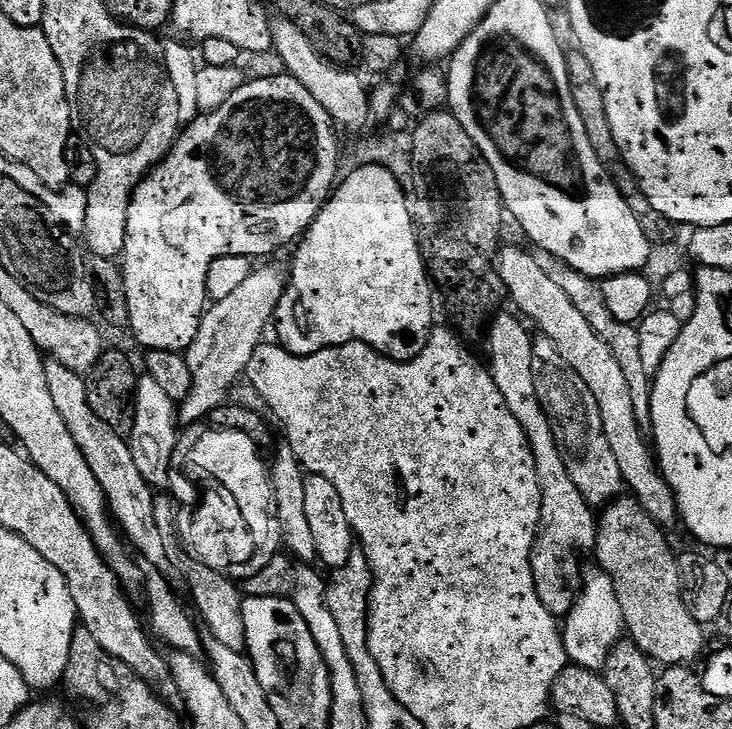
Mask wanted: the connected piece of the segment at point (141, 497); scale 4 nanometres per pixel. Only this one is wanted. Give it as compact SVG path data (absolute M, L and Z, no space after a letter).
M51 358L45 359L46 386L54 398L54 406L58 406L58 414L62 414L62 422L74 434L74 442L78 442L78 450L82 450L82 458L90 462L90 470L94 470L94 478L98 478L98 486L108 499L109 513L122 531L123 537L131 547L141 552L159 575L171 577L174 569L170 558L166 558L166 549L162 542L158 525L154 520L154 489L142 478L137 464L134 462L131 443L125 437L114 434L94 410L90 410L90 398L85 377L81 373L70 370L70 366L62 366L62 362Z

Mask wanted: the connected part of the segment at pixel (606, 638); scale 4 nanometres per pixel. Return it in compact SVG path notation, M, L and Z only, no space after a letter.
M598 566L584 568L584 586L575 607L568 612L562 624L564 649L569 661L575 667L591 670L603 669L608 661L612 647L620 643L625 635L622 606L618 603L618 593L614 590L614 582Z

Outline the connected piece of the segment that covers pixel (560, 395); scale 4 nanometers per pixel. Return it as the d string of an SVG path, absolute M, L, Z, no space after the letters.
M537 335L532 345L538 398L552 423L566 468L570 470L578 490L582 490L582 498L586 498L593 509L603 509L625 491L626 485L622 470L618 470L618 462L610 451L606 430L602 430L602 410L598 410L598 402L594 394L590 394L590 386L586 386L586 382L578 378L574 366L570 366L566 358L558 354L558 346L554 346L550 338Z

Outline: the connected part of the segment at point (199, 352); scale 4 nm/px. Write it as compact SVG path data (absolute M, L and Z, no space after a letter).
M257 267L236 290L231 291L228 298L213 303L207 309L200 323L198 338L188 348L186 359L190 366L192 389L185 400L179 401L178 420L181 425L196 424L199 420L207 421L212 411L229 399L228 391L236 384L236 379L243 377L248 371L250 358L254 358L254 350L265 339L264 331L269 331L273 323L276 307L286 287L286 272L280 268Z

